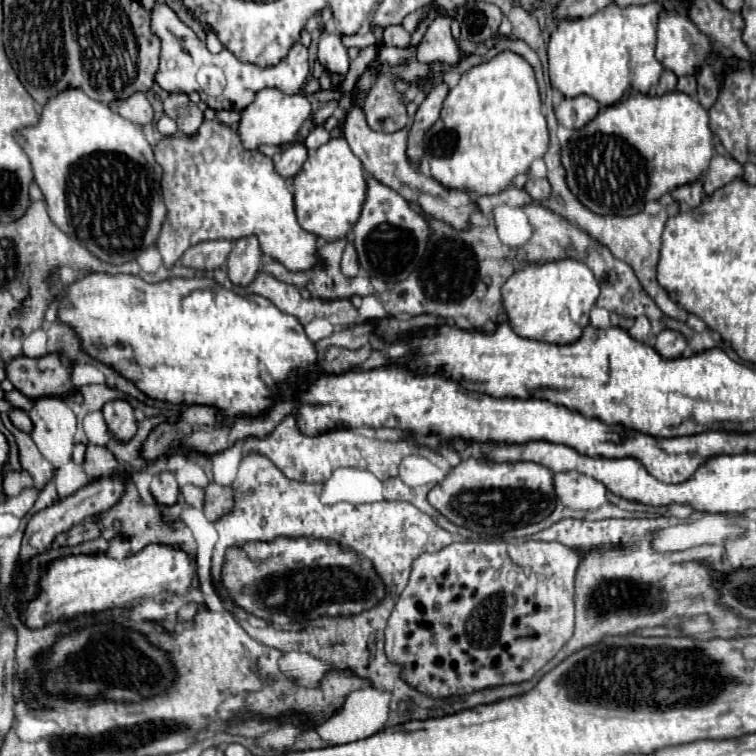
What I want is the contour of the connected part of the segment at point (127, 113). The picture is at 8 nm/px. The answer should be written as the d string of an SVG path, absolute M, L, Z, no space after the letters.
M133 93L123 101L111 101L109 109L137 125L147 125L153 121L153 109L143 93Z

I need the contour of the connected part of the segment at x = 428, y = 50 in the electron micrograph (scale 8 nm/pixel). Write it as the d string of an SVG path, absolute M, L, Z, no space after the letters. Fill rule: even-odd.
M447 17L435 19L417 51L417 61L445 61L445 63L457 63L459 61L459 49L449 29L451 21Z

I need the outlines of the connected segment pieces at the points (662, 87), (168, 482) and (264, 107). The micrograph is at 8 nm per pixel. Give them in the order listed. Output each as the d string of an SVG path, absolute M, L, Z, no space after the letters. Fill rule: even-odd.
M663 71L661 81L659 81L659 85L657 85L657 95L675 91L675 87L677 87L677 75L675 75L673 71Z
M163 471L151 481L151 495L159 505L173 505L179 501L179 485L169 471Z
M261 89L255 101L241 111L239 137L245 149L257 149L261 145L287 145L295 139L301 125L311 117L311 103L305 95L285 95L279 89Z

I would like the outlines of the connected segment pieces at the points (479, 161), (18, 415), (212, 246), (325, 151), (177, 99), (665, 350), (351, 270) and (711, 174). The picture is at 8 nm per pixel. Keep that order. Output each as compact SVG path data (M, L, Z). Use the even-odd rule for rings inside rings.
M501 51L487 63L479 63L463 73L461 81L449 91L441 119L425 137L425 155L431 165L431 175L449 189L473 189L479 195L493 195L509 187L511 179L527 173L533 159L543 157L549 145L547 121L541 113L541 97L533 67L513 51Z
M11 409L9 411L9 419L11 419L11 423L17 427L17 429L21 429L21 431L25 431L25 433L31 433L33 431L33 423L31 423L31 419L29 419L29 415L23 411L23 409Z
M227 239L201 241L183 253L183 265L193 269L207 269L207 271L223 267L227 263L227 255L231 253L231 247L233 243Z
M343 137L329 139L307 159L301 171L295 175L293 187L295 187L293 193L295 213L299 225L327 243L339 241L349 235L355 221L359 219L365 201L365 191L367 191L363 165L353 155L353 151L349 149Z
M169 95L163 103L165 113L177 121L177 127L185 135L195 135L203 123L203 113L195 103L189 101L187 95Z
M665 329L657 335L657 343L655 343L655 349L659 351L659 355L667 357L667 359L673 359L673 357L679 357L685 349L687 349L687 339L683 333L679 331L671 331L671 329Z
M347 241L347 247L345 247L343 259L341 259L341 269L347 277L355 277L359 273L359 259L355 255L355 245L351 241Z
M717 155L711 159L711 165L703 177L703 187L705 187L705 193L711 195L715 189L727 185L729 181L737 179L743 175L743 165L737 163L733 157L723 157L723 155Z

